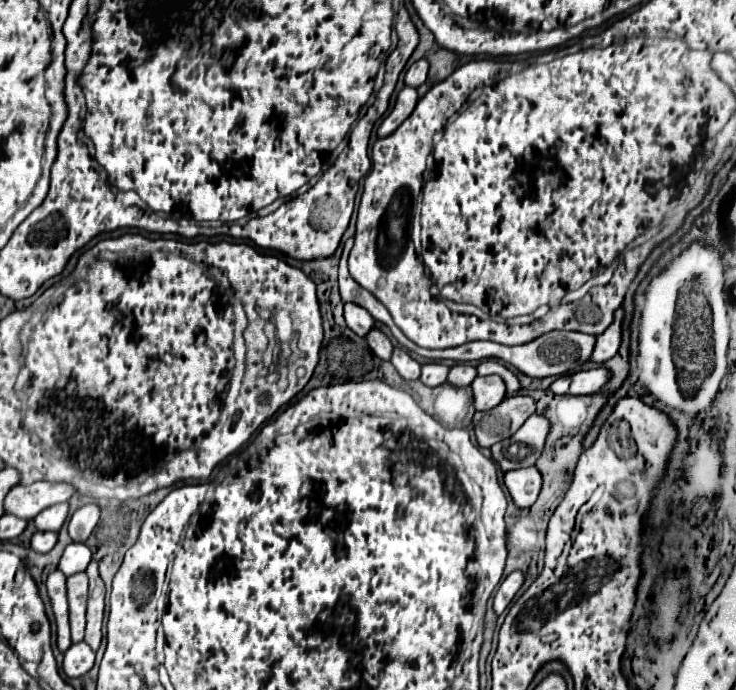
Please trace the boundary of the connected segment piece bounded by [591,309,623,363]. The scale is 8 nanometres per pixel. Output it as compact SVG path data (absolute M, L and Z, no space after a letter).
M617 309L613 315L613 323L601 335L595 337L595 349L591 353L591 361L605 363L617 353L621 345L621 319L623 319L623 309Z

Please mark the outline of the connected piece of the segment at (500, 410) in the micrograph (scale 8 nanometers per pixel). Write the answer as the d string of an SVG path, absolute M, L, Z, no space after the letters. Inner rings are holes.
M505 397L497 407L491 411L477 411L473 415L473 431L477 443L481 447L491 447L497 441L503 441L519 429L519 425L535 413L535 405L531 397Z

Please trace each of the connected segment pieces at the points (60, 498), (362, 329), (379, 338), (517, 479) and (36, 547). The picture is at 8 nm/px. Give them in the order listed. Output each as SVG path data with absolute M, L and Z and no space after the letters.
M37 481L31 485L15 485L5 497L5 513L11 513L21 519L33 519L43 509L67 501L75 489L63 483Z
M345 303L343 315L345 315L349 329L361 337L365 337L365 333L373 327L373 317L363 307L359 307L357 303Z
M371 329L365 339L367 339L367 345L371 347L371 351L373 351L377 357L381 357L381 359L385 359L385 361L391 359L393 345L391 345L391 341L385 337L385 333L381 333L379 329Z
M535 467L507 471L503 481L505 481L505 487L517 507L527 509L537 501L539 489L541 489L541 477Z
M37 531L31 539L31 549L37 553L49 553L57 541L57 533L41 533Z

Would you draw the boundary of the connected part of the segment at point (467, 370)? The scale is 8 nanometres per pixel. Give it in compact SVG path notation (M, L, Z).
M457 363L449 369L449 375L447 375L447 383L455 385L455 387L467 387L471 385L471 381L475 379L475 367L473 365L467 365L467 363Z

